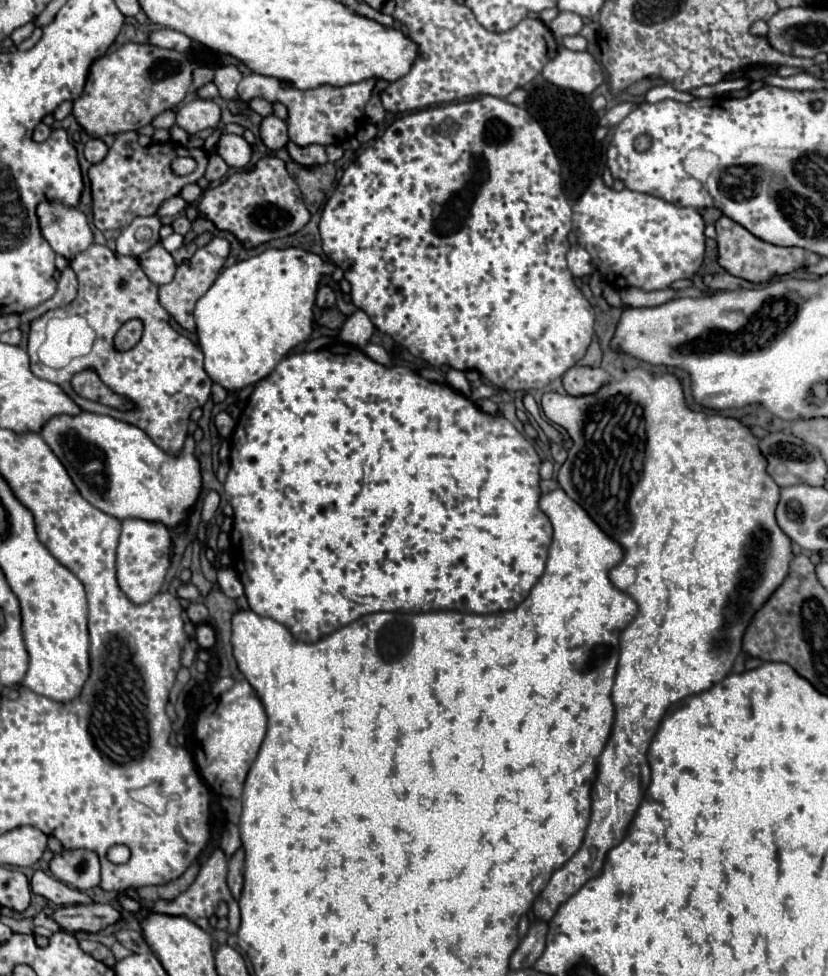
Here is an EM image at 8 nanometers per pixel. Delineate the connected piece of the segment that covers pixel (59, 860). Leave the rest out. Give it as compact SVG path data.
M62 849L52 857L50 871L58 881L78 891L100 885L100 859L90 849Z

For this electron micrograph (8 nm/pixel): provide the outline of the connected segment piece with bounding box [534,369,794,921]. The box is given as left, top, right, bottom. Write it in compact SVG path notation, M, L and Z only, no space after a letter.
M634 369L630 371L622 381L614 381L606 387L602 387L598 393L594 395L584 395L584 397L572 397L572 395L560 395L560 393L544 393L542 397L542 409L546 413L546 417L556 423L562 425L568 435L574 441L574 447L568 451L568 461L560 467L558 471L558 483L560 487L566 491L566 495L570 499L574 499L590 517L592 521L614 541L618 541L624 549L624 559L610 569L608 577L612 581L614 587L618 587L620 591L628 593L636 603L638 603L638 613L632 619L632 623L620 633L620 663L618 663L618 671L616 671L616 681L612 687L612 703L614 703L614 725L610 731L610 739L602 751L602 755L596 761L596 781L592 785L592 815L590 815L590 825L586 831L586 837L582 841L582 847L574 853L574 857L570 861L566 861L548 881L548 885L544 887L544 891L538 895L536 903L534 903L534 915L538 919L548 921L556 909L572 895L576 893L588 879L592 879L594 875L598 875L602 871L606 853L616 847L624 835L626 835L626 827L632 821L648 785L650 785L650 765L648 765L648 757L646 751L650 747L650 741L654 739L662 717L666 715L666 709L688 697L694 693L702 693L706 689L710 689L712 685L720 683L732 669L736 655L742 649L742 635L746 625L750 623L752 615L766 603L766 599L776 591L776 587L784 581L784 577L788 575L788 565L792 561L792 541L784 535L784 531L778 527L776 517L774 517L774 509L778 505L778 491L780 487L772 481L772 477L766 473L766 461L762 457L762 453L758 451L758 439L750 433L748 427L744 427L740 421L730 419L730 417L722 417L722 415L706 415L704 411L690 411L686 407L684 395L682 395L682 385L680 381L666 373L660 377L652 377L648 371L644 369Z

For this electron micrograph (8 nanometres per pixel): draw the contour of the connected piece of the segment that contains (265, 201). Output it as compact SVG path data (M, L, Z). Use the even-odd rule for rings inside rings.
M266 157L250 171L238 171L218 187L208 189L200 201L200 211L218 229L232 231L244 247L256 247L270 239L288 237L298 233L308 221L310 213L302 201L296 181L288 175L284 161L278 157Z

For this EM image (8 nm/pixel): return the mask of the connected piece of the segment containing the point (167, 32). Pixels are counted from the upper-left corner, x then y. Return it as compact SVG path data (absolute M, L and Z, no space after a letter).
M160 29L160 31L154 31L152 37L150 37L150 43L156 45L156 47L166 47L166 49L176 49L180 53L188 53L190 47L192 47L192 39L180 31L174 31L174 29Z

